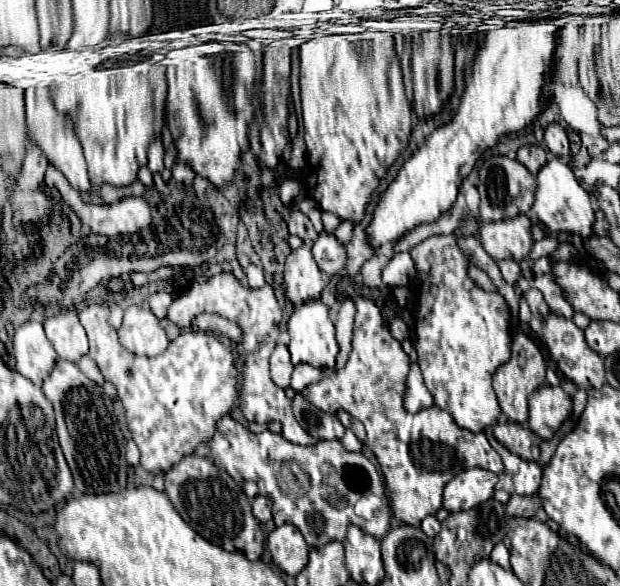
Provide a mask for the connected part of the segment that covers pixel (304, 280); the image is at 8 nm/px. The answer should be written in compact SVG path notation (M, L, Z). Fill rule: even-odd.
M306 243L288 255L284 269L284 283L286 283L286 297L292 303L298 303L298 299L300 301L318 299L326 289L326 281L318 265L314 263L314 255Z

